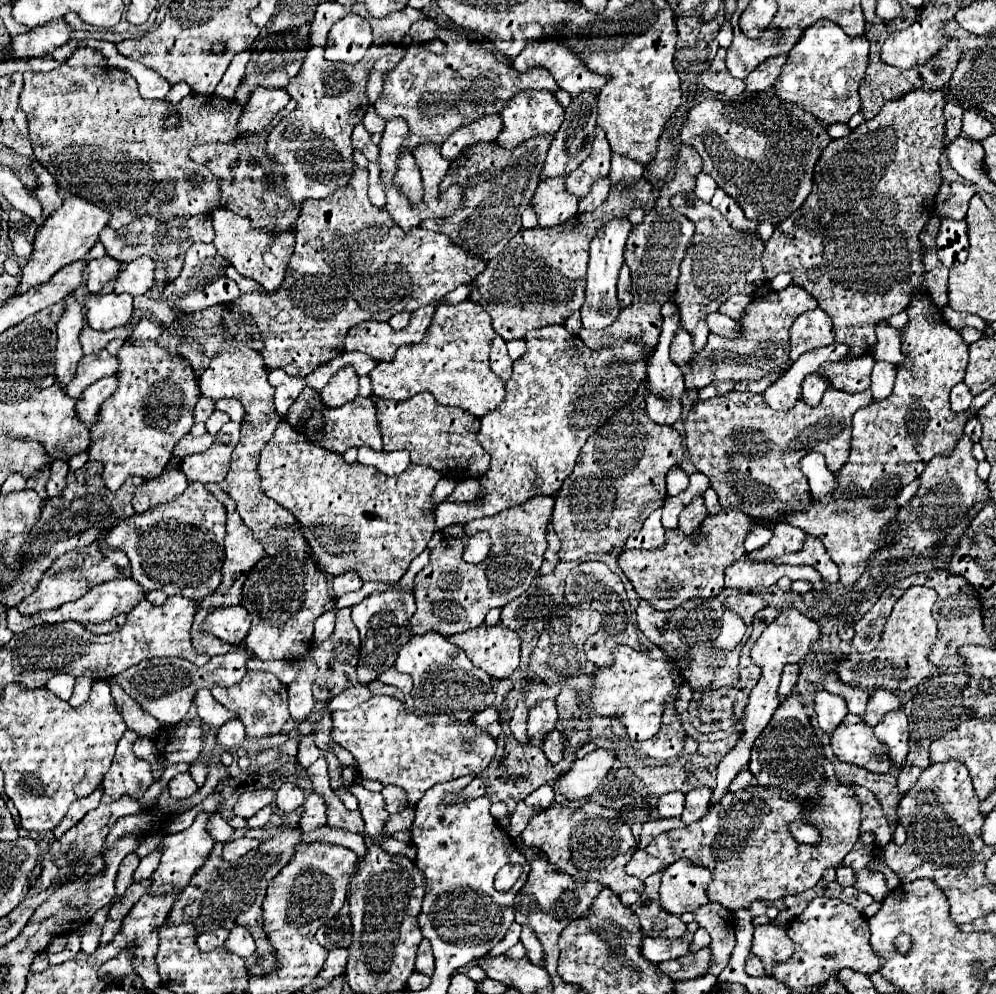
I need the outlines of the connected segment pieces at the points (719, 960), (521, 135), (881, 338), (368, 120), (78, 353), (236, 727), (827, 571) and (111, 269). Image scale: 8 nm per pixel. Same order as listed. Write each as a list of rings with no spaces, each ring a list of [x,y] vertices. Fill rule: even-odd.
[[[708,903],[700,909],[696,909],[696,921],[712,937],[712,943],[710,943],[712,965],[706,973],[720,975],[722,969],[730,961],[730,953],[732,953],[732,947],[734,947],[734,941],[736,941],[732,911],[724,909],[718,903]]]
[[[528,91],[528,93],[518,93],[512,101],[508,101],[508,105],[504,105],[504,109],[500,111],[500,119],[504,127],[496,141],[506,149],[514,149],[524,139],[536,133],[556,133],[564,121],[564,107],[548,91]]]
[[[880,321],[876,325],[876,335],[878,335],[878,345],[872,351],[872,357],[876,361],[888,361],[896,367],[904,365],[904,361],[908,361],[908,357],[904,357],[902,353],[902,331],[904,329],[896,329],[892,325],[888,325],[888,321]]]
[[[374,107],[368,109],[368,113],[366,113],[366,117],[364,117],[362,123],[364,123],[364,127],[366,127],[370,133],[382,133],[384,127],[386,127],[386,121],[374,113]]]
[[[68,293],[64,301],[66,307],[57,323],[56,343],[56,379],[62,387],[66,387],[72,381],[76,365],[84,355],[79,341],[84,325],[82,305],[78,303],[74,293]]]
[[[232,719],[230,723],[226,723],[226,725],[220,727],[218,737],[216,737],[216,743],[224,745],[224,747],[228,747],[228,749],[236,749],[244,739],[246,739],[244,725],[242,725],[238,719]]]
[[[806,535],[804,539],[804,549],[800,549],[800,553],[796,553],[792,557],[794,565],[812,565],[820,571],[820,575],[830,583],[838,583],[840,575],[838,575],[838,565],[828,557],[828,551],[824,549],[824,543],[820,541],[820,537],[812,537]]]
[[[108,255],[102,259],[88,261],[88,265],[86,265],[86,289],[90,293],[98,293],[106,281],[110,281],[118,275],[118,271],[120,271],[120,261],[112,259]]]

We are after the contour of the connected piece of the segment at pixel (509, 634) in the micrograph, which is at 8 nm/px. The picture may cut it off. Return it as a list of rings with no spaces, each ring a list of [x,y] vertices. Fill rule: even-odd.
[[[500,623],[494,627],[480,625],[448,639],[464,649],[468,659],[494,679],[510,677],[520,663],[518,633]]]

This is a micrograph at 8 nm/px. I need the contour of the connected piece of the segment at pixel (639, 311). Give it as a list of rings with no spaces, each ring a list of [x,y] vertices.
[[[682,145],[678,151],[678,159],[676,159],[676,167],[672,171],[672,179],[668,179],[664,183],[664,187],[660,187],[658,191],[658,199],[654,203],[654,207],[650,209],[650,213],[644,215],[642,223],[638,223],[632,231],[630,237],[626,241],[626,249],[624,249],[624,261],[626,265],[632,269],[632,305],[622,307],[616,321],[606,327],[604,331],[590,331],[586,327],[580,329],[578,337],[590,347],[590,349],[600,349],[610,345],[612,341],[620,341],[620,339],[642,339],[644,345],[650,349],[654,349],[660,329],[662,329],[662,315],[660,315],[660,307],[670,301],[670,297],[676,291],[676,281],[678,281],[678,267],[680,261],[688,249],[688,243],[694,237],[694,225],[690,223],[690,219],[686,219],[682,213],[676,213],[670,205],[672,195],[680,193],[680,191],[690,191],[694,187],[694,177],[702,171],[702,159],[696,153],[696,149],[692,149],[692,145]]]

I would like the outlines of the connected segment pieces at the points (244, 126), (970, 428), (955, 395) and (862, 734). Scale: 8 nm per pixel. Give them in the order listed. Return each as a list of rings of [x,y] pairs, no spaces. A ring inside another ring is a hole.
[[[260,85],[252,91],[252,97],[248,101],[248,105],[244,107],[244,113],[240,117],[238,123],[238,131],[246,133],[246,131],[262,131],[268,127],[268,123],[272,121],[272,117],[286,107],[290,101],[290,95],[286,93],[286,89],[262,89]]]
[[[970,415],[968,423],[966,423],[964,433],[966,433],[972,441],[978,441],[978,439],[980,439],[980,421],[978,421],[978,417],[976,417],[976,415]]]
[[[958,383],[950,393],[952,411],[954,413],[964,413],[964,411],[968,411],[970,403],[972,403],[972,393],[968,391],[968,387],[964,383]]]
[[[848,713],[830,735],[834,755],[850,765],[864,767],[872,773],[888,773],[890,761],[886,747],[874,737],[864,719]]]

